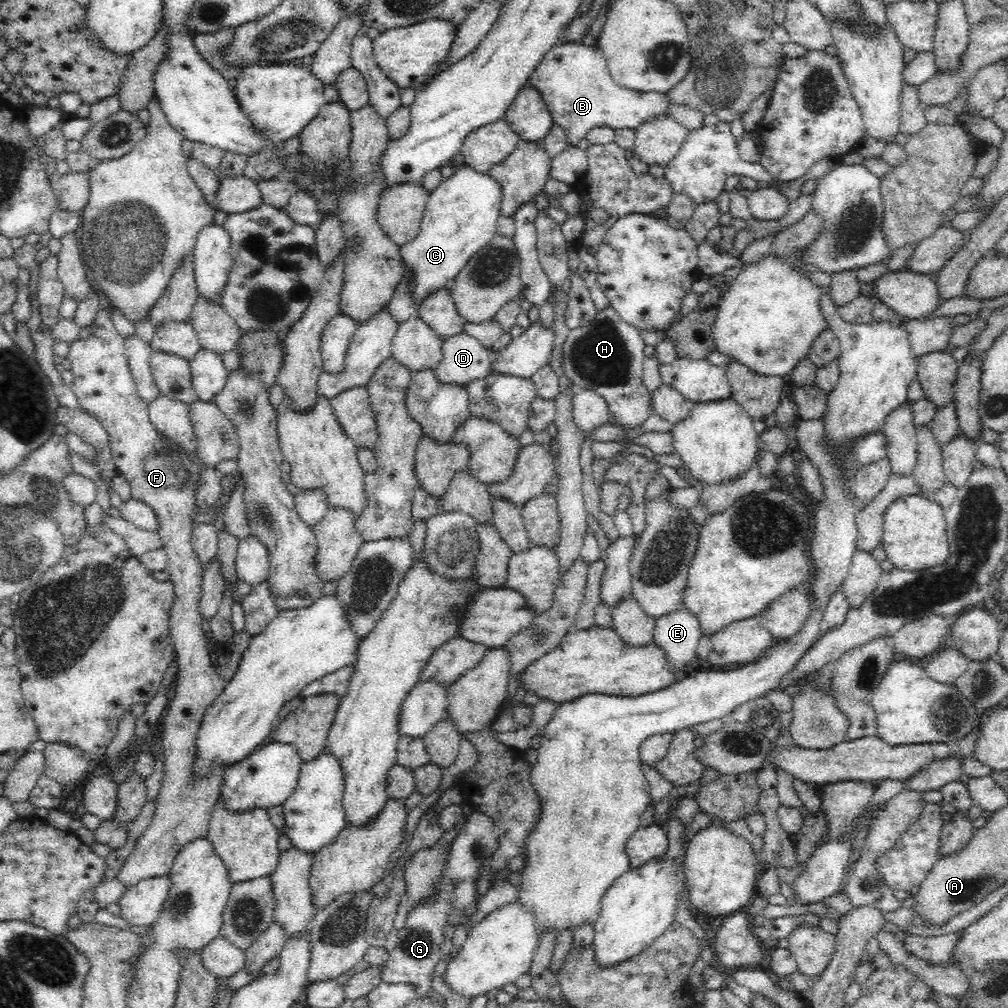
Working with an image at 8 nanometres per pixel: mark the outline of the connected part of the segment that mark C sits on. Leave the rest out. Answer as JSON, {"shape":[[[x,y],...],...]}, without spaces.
{"shape":[[[465,163],[450,177],[444,178],[434,186],[434,190],[430,193],[430,199],[426,203],[420,234],[412,242],[400,246],[403,263],[406,263],[406,267],[412,269],[412,273],[414,273],[412,291],[416,304],[420,304],[422,300],[428,298],[428,294],[451,286],[451,281],[460,274],[470,258],[497,236],[501,206],[502,189],[498,181],[492,178],[488,172],[478,172]]]}

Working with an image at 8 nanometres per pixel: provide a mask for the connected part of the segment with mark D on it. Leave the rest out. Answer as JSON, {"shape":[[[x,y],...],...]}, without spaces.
{"shape":[[[460,332],[444,339],[442,360],[433,370],[440,382],[467,385],[476,378],[486,378],[493,370],[493,356],[468,333]]]}

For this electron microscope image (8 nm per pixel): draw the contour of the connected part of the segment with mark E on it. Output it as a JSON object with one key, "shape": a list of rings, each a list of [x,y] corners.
{"shape":[[[685,606],[655,619],[653,641],[666,652],[674,670],[693,662],[701,635],[700,621]]]}

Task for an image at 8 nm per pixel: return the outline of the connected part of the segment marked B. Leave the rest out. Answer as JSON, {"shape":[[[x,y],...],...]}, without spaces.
{"shape":[[[560,40],[554,44],[529,76],[528,86],[538,89],[553,122],[566,131],[568,144],[572,146],[577,146],[580,138],[598,126],[636,129],[650,118],[668,114],[668,102],[671,102],[667,93],[640,92],[616,84],[602,49],[581,42]]]}

